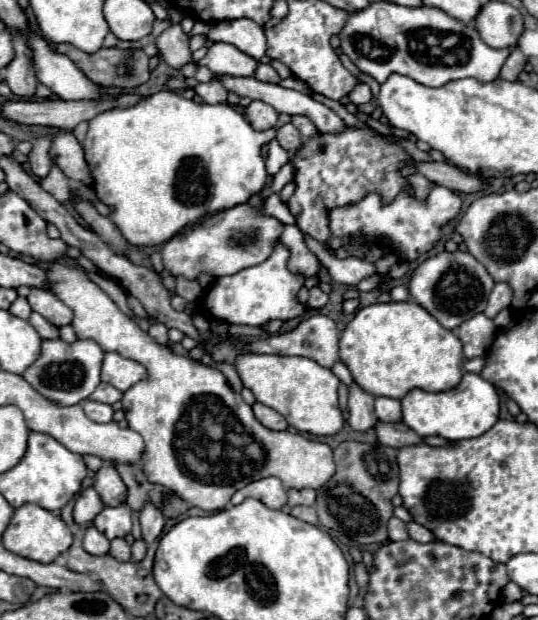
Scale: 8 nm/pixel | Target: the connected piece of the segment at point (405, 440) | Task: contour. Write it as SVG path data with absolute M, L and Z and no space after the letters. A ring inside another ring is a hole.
M378 422L376 424L376 434L380 444L384 446L392 446L392 448L402 448L402 446L412 446L412 444L422 444L422 436L418 436L414 430L398 430L398 428L406 428L402 422Z

